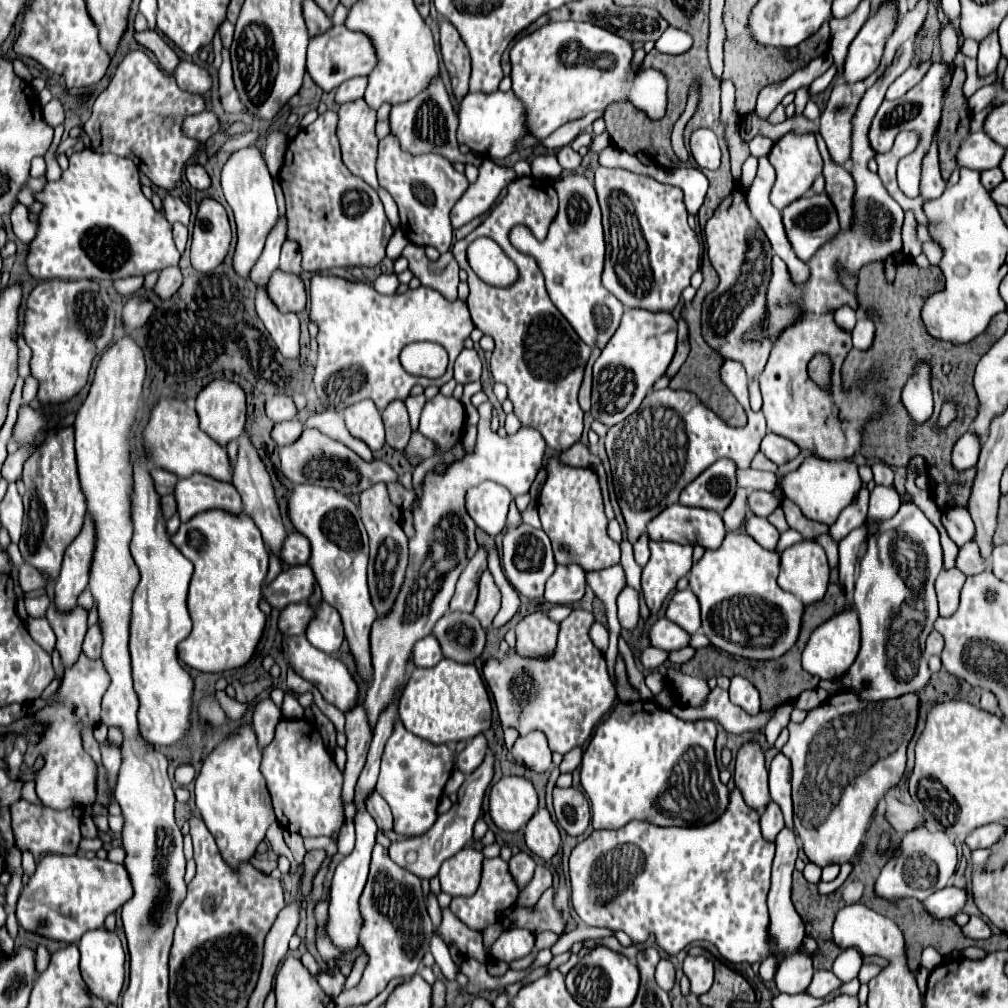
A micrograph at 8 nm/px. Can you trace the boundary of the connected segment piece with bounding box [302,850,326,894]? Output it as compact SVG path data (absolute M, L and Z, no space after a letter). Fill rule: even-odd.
M312 850L306 854L304 858L304 880L302 880L302 894L308 894L312 888L312 878L318 872L318 868L322 866L326 854L324 850Z

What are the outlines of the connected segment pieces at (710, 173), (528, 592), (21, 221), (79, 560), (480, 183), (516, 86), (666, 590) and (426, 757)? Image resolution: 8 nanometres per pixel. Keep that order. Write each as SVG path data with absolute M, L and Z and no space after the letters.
M722 150L722 166L718 170L704 170L704 174L710 180L710 188L708 188L708 194L706 194L706 200L704 200L702 208L698 212L700 226L706 224L706 220L716 210L716 206L722 202L722 198L726 198L736 188L736 180L732 178L732 172L730 172L728 150Z
M522 524L518 528L512 528L504 536L504 548L502 548L502 568L510 584L518 590L518 594L534 600L544 594L544 584L548 576L552 576L556 562L550 546L550 538L544 530L536 530L528 524Z
M16 204L14 210L12 210L12 228L14 228L14 234L24 244L30 244L30 240L34 240L34 236L36 236L38 224L28 218L28 208L26 206Z
M90 514L84 518L84 526L80 536L66 548L62 570L56 580L56 596L54 604L60 610L68 610L76 606L78 594L88 586L90 578L90 560L94 554L94 520Z
M484 158L478 180L468 186L468 190L452 208L452 226L460 228L472 218L484 214L494 204L500 190L506 188L514 178L516 174L512 168L498 166L490 158Z
M552 22L524 36L510 52L512 90L524 102L530 134L540 142L566 122L578 120L592 110L604 110L614 102L628 100L650 120L666 114L668 88L656 68L634 64L634 46L588 22Z
M650 542L650 560L642 570L642 594L646 606L656 614L666 596L676 590L680 578L692 568L692 546L674 542Z
M400 720L394 724L394 734L382 754L382 766L378 776L378 792L388 802L394 816L394 832L400 836L420 836L438 818L436 808L446 780L452 774L454 752L448 746L436 746L408 732Z

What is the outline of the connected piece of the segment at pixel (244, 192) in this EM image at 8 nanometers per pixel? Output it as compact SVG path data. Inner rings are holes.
M256 144L240 148L238 152L234 152L228 158L228 162L222 168L222 190L224 190L226 202L230 204L230 208L234 212L236 228L238 228L238 244L236 244L236 252L234 252L234 270L240 276L248 276L252 266L256 264L258 256L262 254L268 232L274 228L274 224L278 220L278 206L276 206L272 176L268 172L262 150Z

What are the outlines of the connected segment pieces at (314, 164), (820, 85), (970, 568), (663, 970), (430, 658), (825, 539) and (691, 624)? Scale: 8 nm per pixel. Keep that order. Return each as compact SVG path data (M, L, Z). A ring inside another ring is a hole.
M328 110L308 128L300 130L288 144L280 170L280 184L286 196L288 240L300 244L304 270L324 272L332 268L376 266L386 258L386 214L378 194L356 178L342 162L338 136L338 112Z
M832 66L824 76L820 76L820 78L816 78L812 84L810 84L810 94L816 94L816 92L822 92L830 82L832 82L832 78L834 78L834 74L836 74L836 68Z
M970 542L964 548L960 548L956 568L962 570L966 576L974 576L974 574L980 574L984 570L990 570L990 560L982 560L978 544Z
M661 959L656 967L655 972L656 982L659 986L669 992L674 988L676 984L676 970L674 970L674 964L666 959Z
M426 636L422 640L418 640L412 648L414 652L414 664L422 666L422 668L430 668L436 666L444 656L442 656L442 648L438 648L438 640L434 640L434 636Z
M820 534L814 540L826 550L828 560L830 560L830 568L836 568L838 566L838 542L830 534Z
M690 590L676 592L668 604L666 616L682 626L686 632L694 634L700 628L700 608L698 608L698 598Z

